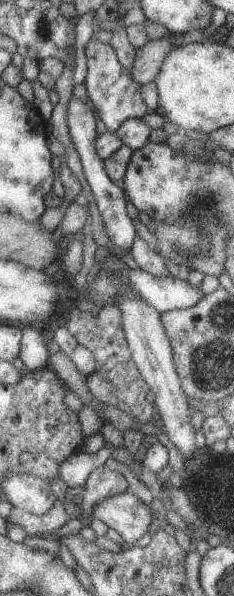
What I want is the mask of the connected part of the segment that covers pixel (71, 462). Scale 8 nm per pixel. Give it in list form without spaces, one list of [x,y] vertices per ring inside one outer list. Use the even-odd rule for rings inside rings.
[[[102,446],[96,453],[77,451],[60,464],[60,478],[71,488],[84,486],[90,474],[106,461],[113,448]]]

